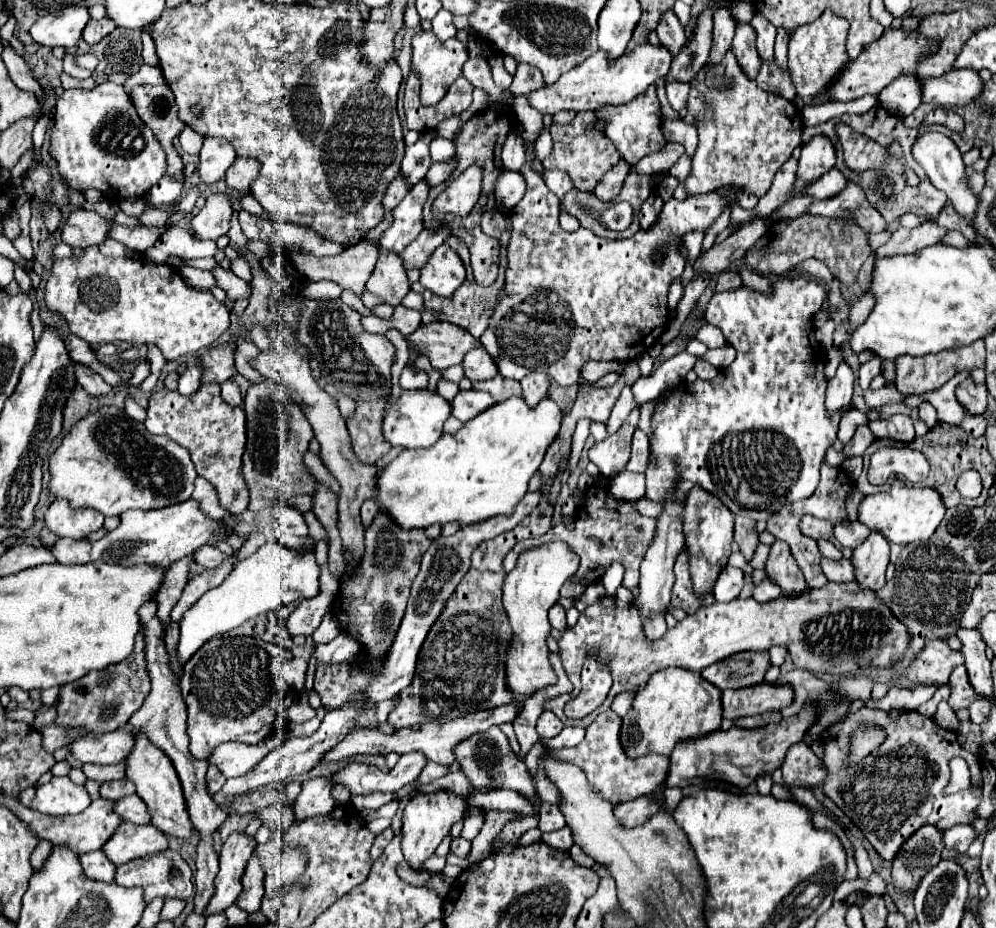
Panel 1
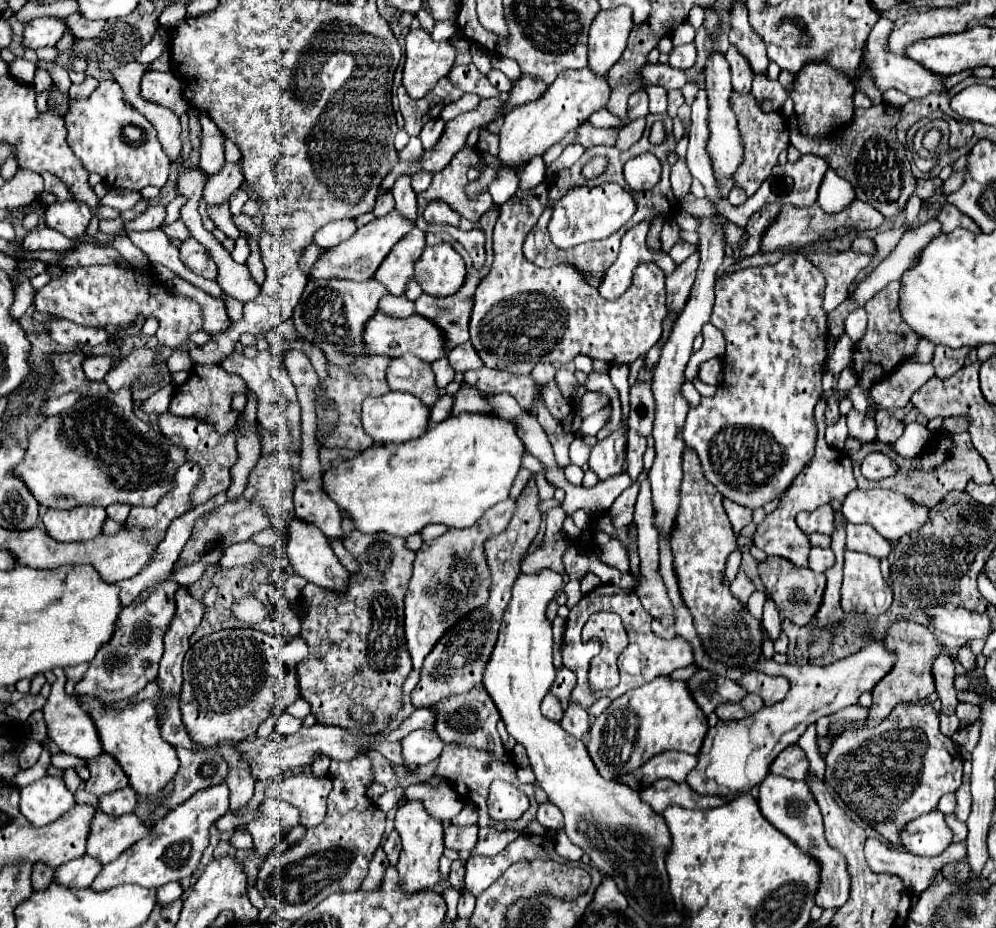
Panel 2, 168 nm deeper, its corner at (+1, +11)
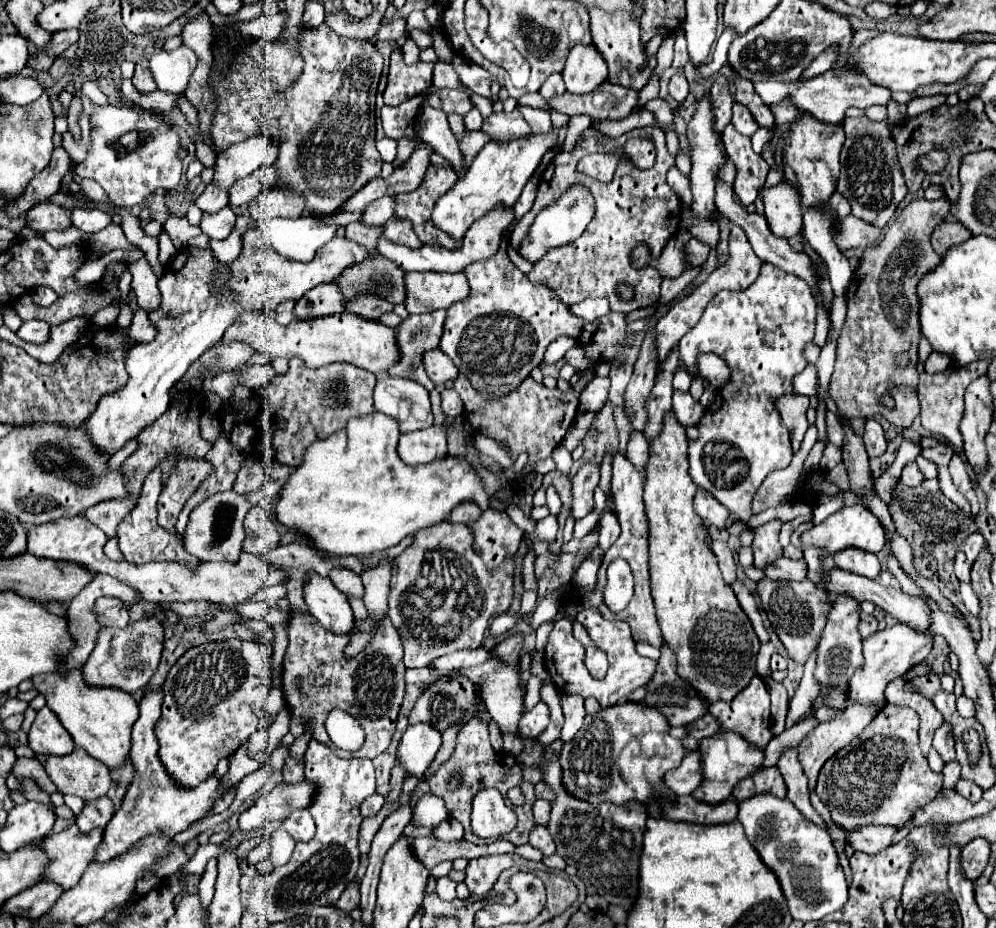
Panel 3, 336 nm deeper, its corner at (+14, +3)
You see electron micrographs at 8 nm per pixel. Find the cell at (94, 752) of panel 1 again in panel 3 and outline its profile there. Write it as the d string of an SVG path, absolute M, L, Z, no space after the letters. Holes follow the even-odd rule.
M46 706L36 714L36 720L28 732L28 746L36 754L52 756L66 756L76 748L72 736L64 732L64 726L56 720L56 714Z

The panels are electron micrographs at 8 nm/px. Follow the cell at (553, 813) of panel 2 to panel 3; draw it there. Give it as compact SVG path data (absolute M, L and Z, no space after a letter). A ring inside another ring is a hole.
M536 824L536 826L532 828L532 832L530 832L530 844L532 844L534 848L540 848L540 850L544 852L544 856L554 854L554 850L556 850L554 840L552 840L548 828L546 828L546 826L540 826L540 824Z

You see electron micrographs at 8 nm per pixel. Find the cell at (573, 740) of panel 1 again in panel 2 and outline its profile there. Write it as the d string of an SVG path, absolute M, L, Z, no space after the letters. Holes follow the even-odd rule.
M577 702L569 704L569 708L565 710L565 714L563 714L559 724L561 724L561 728L565 732L569 732L575 738L583 738L589 732L589 726L591 726L587 710L581 704L577 704Z

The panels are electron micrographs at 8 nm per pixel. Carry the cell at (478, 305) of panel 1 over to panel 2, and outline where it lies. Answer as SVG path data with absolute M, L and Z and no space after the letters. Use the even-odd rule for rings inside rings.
M491 208L491 210L489 210L485 216L481 216L481 218L479 218L479 222L475 224L477 228L481 228L481 230L485 232L485 246L487 246L487 250L485 250L485 264L483 264L481 268L475 268L475 266L473 266L473 262L471 262L471 258L469 258L467 250L465 250L459 242L455 242L449 234L427 234L427 244L449 242L449 244L451 244L451 246L453 246L453 248L463 256L463 260L465 260L465 264L467 264L467 280L465 280L465 284L461 286L461 290L459 290L457 294L447 296L447 298L433 298L433 296L423 294L423 296L415 302L415 306L417 306L417 314L419 314L419 316L425 316L427 320L433 320L433 324L437 324L437 326L441 328L441 332L445 332L445 344L447 344L449 348L455 348L457 344L463 344L463 342L467 342L467 340L469 340L469 316L471 316L471 308L473 308L473 292L475 292L477 284L485 278L485 274L489 272L491 262L493 262L491 234L493 234L493 226L495 226L497 216L499 216L499 210L497 210L497 208Z

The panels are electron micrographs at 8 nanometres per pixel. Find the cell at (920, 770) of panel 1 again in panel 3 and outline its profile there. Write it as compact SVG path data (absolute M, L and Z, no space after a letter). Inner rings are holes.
M886 704L856 740L852 740L848 746L826 760L818 776L816 794L830 810L836 824L844 826L846 830L856 830L864 824L906 824L908 820L912 820L916 810L924 808L936 798L936 794L942 790L942 774L934 772L920 752L918 726L918 714L912 708Z

